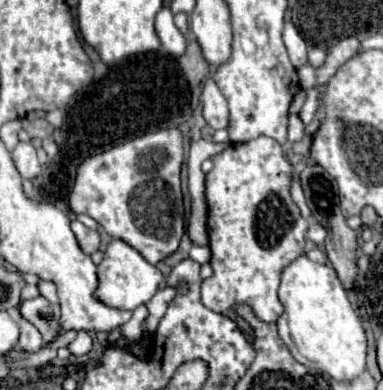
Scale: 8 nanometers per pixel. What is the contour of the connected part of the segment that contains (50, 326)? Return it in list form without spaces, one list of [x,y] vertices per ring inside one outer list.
[[[39,296],[33,300],[23,300],[19,312],[27,322],[31,322],[41,332],[45,344],[51,344],[59,338],[59,334],[61,334],[59,304],[51,304],[43,296]]]

